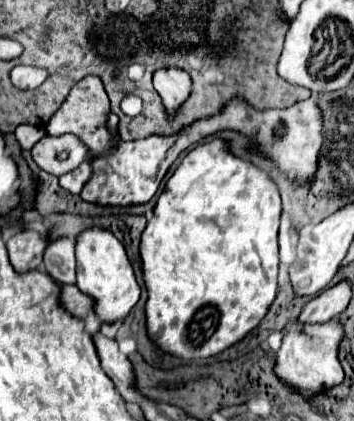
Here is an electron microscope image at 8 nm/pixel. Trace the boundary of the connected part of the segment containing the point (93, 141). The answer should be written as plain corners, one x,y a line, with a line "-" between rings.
87,76
83,80
79,80
67,100
59,106
59,110
55,112
55,116
51,116
49,124
45,126
47,134
51,136
59,136
59,134
65,134
63,130
75,130
71,134
75,134
85,146
89,146
89,150
93,154
101,154
103,150
109,148
111,144
111,136
109,136
109,130
105,128
105,122
107,122
107,114
109,114
109,98
107,98
107,92
103,88
103,82
99,80
99,76

